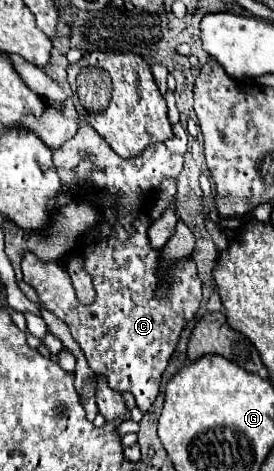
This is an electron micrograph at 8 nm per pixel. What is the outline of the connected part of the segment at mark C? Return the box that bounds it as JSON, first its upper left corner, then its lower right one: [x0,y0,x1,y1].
[21,121,201,413]

